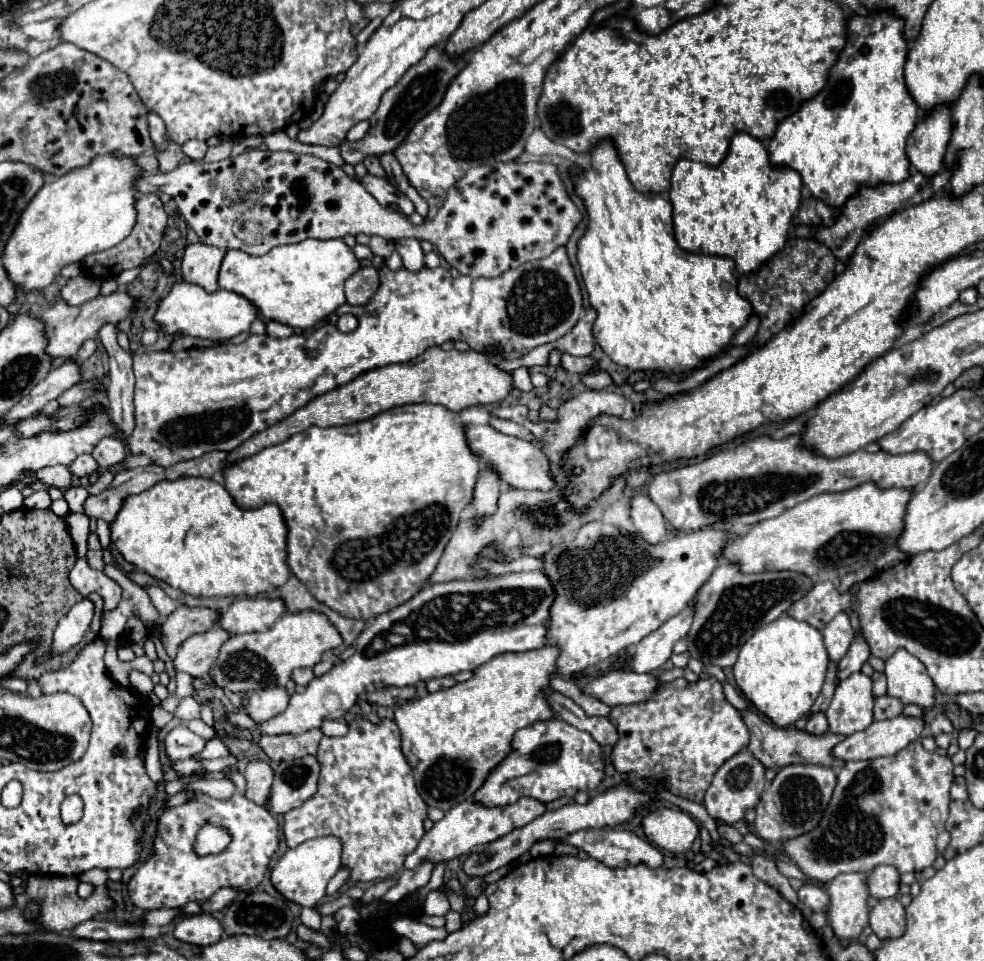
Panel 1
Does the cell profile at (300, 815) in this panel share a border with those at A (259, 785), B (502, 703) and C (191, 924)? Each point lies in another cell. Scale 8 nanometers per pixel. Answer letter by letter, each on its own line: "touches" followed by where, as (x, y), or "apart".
A: apart
B: touches (408, 764)
C: apart

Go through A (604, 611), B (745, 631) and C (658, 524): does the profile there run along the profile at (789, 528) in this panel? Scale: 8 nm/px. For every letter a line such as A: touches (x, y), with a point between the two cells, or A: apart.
A: touches (724, 545)
B: touches (766, 571)
C: apart

